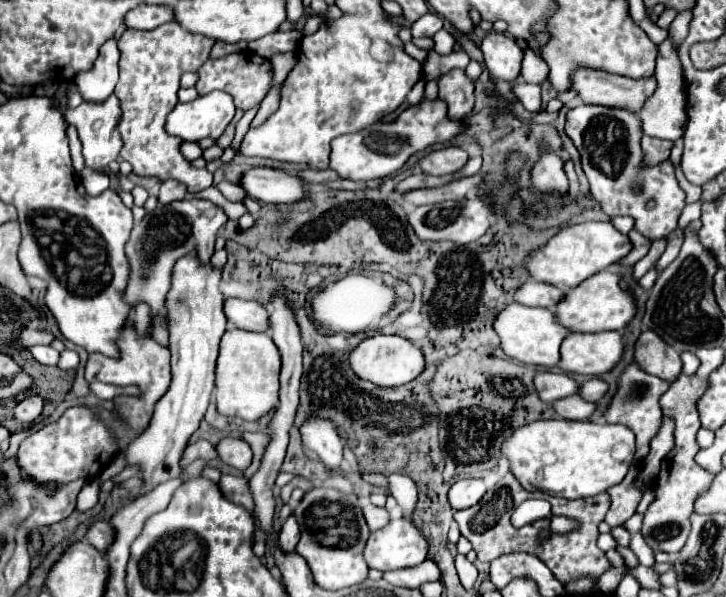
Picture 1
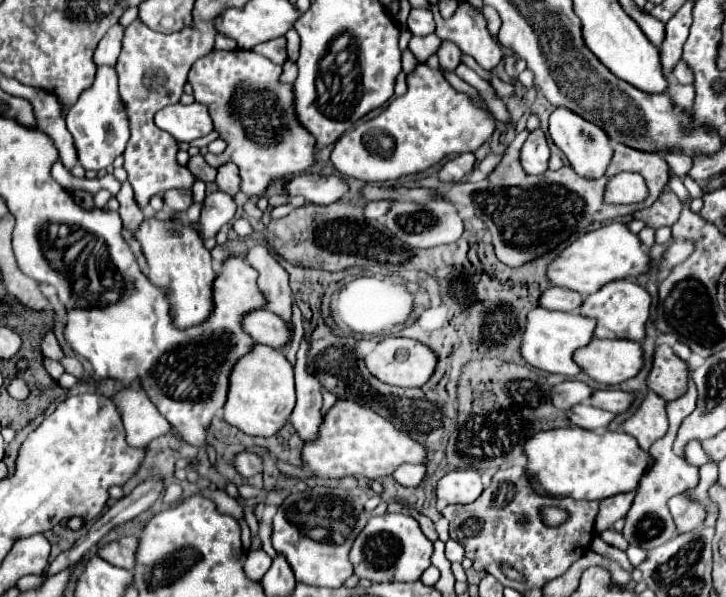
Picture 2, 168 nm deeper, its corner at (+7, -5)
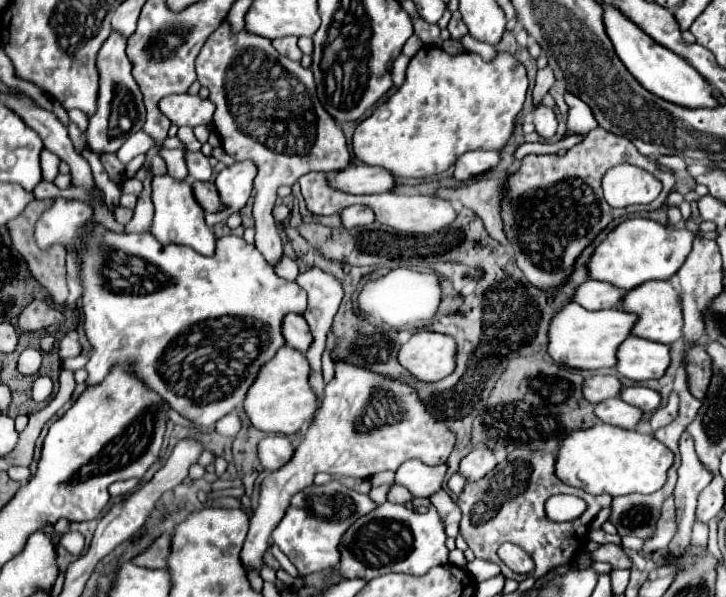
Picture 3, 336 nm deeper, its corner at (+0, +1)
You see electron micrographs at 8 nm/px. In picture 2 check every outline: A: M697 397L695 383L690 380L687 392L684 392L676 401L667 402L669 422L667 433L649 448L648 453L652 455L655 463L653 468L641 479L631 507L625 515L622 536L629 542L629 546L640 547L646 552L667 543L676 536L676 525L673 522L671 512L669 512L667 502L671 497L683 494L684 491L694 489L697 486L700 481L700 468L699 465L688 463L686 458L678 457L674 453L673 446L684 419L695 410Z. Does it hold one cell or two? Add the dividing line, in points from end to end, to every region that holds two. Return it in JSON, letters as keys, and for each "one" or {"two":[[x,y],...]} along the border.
{"A":"one"}

